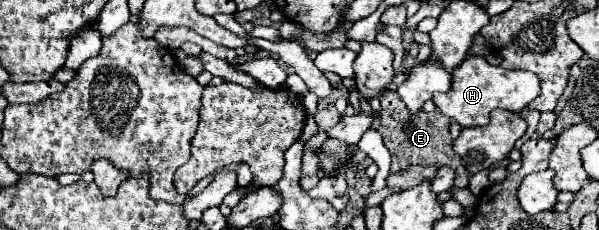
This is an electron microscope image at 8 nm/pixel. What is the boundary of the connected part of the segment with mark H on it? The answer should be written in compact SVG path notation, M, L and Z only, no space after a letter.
M468 57L462 61L460 67L454 69L452 89L448 93L436 93L434 103L436 107L462 127L476 127L486 125L488 115L492 109L508 109L520 113L540 95L540 79L528 71L510 71L504 67L494 67L486 63L484 57Z

